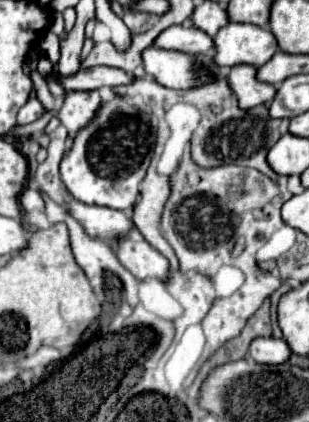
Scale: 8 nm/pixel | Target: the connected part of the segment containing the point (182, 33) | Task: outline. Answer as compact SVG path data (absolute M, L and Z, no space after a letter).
M172 25L170 29L160 33L154 45L160 49L174 49L190 55L200 55L214 47L214 39L196 27Z

